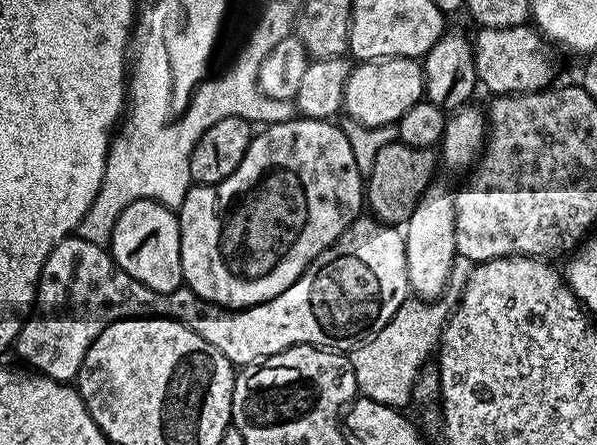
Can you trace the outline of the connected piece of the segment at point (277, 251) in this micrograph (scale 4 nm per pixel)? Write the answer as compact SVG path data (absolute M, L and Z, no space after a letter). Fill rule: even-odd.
M299 115L292 121L260 128L252 136L249 151L245 151L245 159L241 159L241 167L237 167L237 171L233 171L229 179L216 185L195 185L187 192L182 205L177 210L181 231L181 267L186 288L198 295L202 301L228 311L248 309L250 305L272 301L274 297L281 295L281 291L289 288L307 270L309 263L313 263L313 259L317 259L317 255L333 244L354 223L356 217L360 216L362 209L359 208L364 208L365 205L365 177L360 173L353 159L353 147L349 147L346 132L331 124L335 123L330 120L318 121L312 117Z

